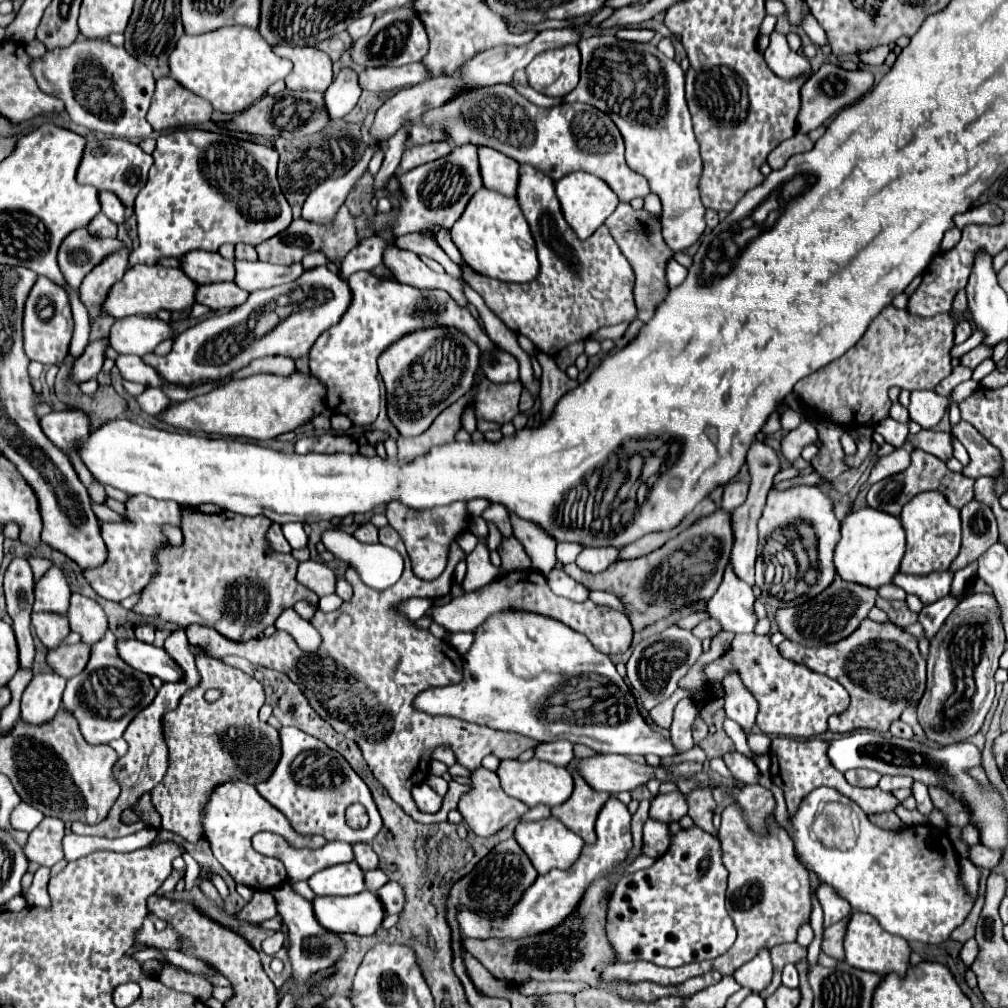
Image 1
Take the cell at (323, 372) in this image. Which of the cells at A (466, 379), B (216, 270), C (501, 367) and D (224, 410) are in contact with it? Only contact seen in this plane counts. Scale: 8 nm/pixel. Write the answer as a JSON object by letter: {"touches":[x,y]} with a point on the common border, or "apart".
{"A":{"touches":[426,329]},"B":"apart","C":{"touches":[489,351]},"D":{"touches":[323,384]}}

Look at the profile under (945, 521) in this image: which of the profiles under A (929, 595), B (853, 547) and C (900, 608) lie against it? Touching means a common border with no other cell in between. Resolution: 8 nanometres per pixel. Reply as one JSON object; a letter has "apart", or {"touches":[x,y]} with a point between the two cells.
{"A":{"touches":[922,574]},"B":{"touches":[905,542]},"C":"apart"}

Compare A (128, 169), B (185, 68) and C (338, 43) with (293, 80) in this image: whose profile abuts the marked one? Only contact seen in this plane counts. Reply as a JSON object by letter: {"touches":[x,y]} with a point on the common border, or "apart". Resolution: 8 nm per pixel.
{"A":"apart","B":{"touches":[285,58]},"C":{"touches":[324,53]}}

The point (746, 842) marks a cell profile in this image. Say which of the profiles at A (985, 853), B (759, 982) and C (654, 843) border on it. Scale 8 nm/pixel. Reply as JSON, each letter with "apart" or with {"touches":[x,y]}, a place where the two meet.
{"A":"apart","B":{"touches":[751,959]},"C":"apart"}

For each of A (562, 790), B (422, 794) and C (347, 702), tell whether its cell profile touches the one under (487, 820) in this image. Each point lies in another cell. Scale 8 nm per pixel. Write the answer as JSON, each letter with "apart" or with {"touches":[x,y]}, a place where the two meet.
{"A":{"touches":[508,794]},"B":"apart","C":{"touches":[461,795]}}

